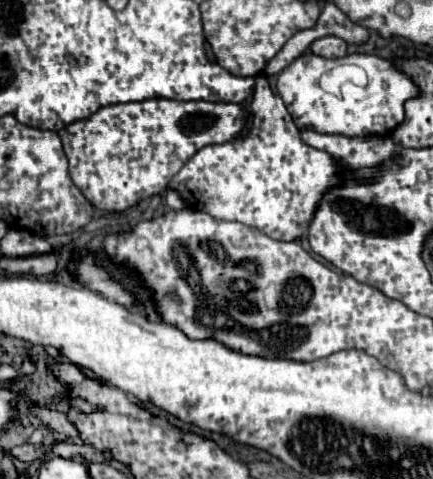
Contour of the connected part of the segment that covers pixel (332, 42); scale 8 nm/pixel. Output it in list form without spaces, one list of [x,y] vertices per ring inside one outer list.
[[[325,36],[311,44],[311,52],[325,58],[341,58],[347,54],[347,42],[337,36]]]

